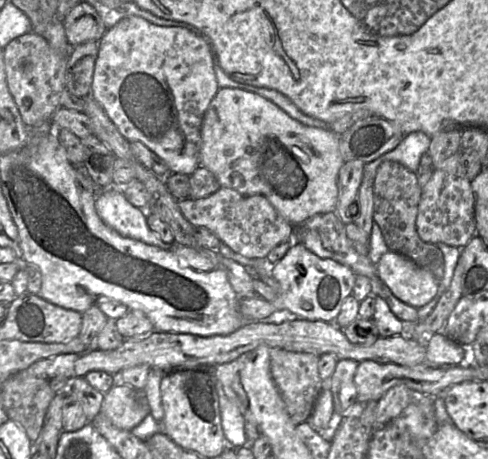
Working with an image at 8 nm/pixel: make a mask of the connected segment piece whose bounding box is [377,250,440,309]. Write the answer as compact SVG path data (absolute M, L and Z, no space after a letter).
M389 250L377 264L381 280L404 303L416 309L430 302L438 292L440 282L417 266L411 259Z

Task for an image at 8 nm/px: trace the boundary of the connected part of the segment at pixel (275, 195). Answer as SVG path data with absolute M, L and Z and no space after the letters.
M219 88L210 102L202 121L200 166L211 171L221 187L231 188L243 195L261 195L265 197L286 221L292 225L297 225L317 214L336 211L337 178L341 167L345 163L340 153L339 136L329 128L309 127L298 122L274 103L256 93L234 88Z

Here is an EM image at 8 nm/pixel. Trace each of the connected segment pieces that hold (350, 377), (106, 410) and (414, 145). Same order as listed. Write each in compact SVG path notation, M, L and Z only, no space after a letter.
M339 359L337 361L335 370L327 383L327 385L332 393L333 404L334 404L334 412L337 414L337 427L333 433L332 438L335 435L339 425L340 419L343 414L357 401L357 388L355 386L354 377L358 367L358 362L351 359Z
M116 382L104 394L101 413L115 427L131 432L150 414L150 407L144 390L136 390L121 382Z
M421 131L407 134L395 149L364 166L366 178L374 179L377 169L384 161L398 162L416 172L422 155L429 150L430 140L430 137Z

